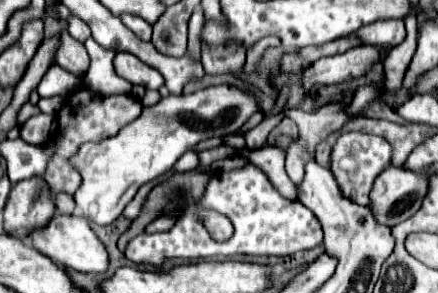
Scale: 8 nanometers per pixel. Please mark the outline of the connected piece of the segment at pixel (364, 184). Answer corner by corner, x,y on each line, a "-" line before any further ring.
344,133
332,149
332,173
342,193
358,205
368,205
368,193
374,179
390,165
390,145
382,137
368,137
366,133

